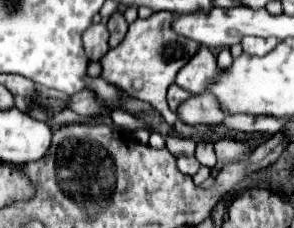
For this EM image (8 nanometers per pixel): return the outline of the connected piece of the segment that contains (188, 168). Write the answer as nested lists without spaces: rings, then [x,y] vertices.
[[[179,157],[179,159],[177,159],[177,167],[179,167],[181,173],[193,177],[193,175],[198,172],[201,164],[195,159],[195,157],[191,157],[191,159],[189,159],[189,157]]]

